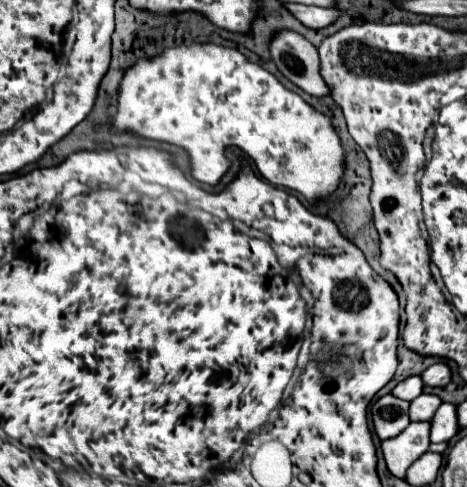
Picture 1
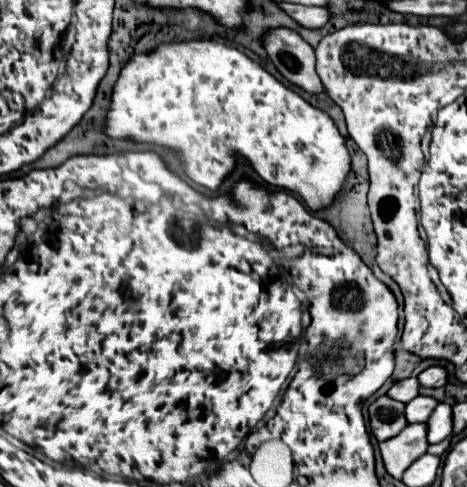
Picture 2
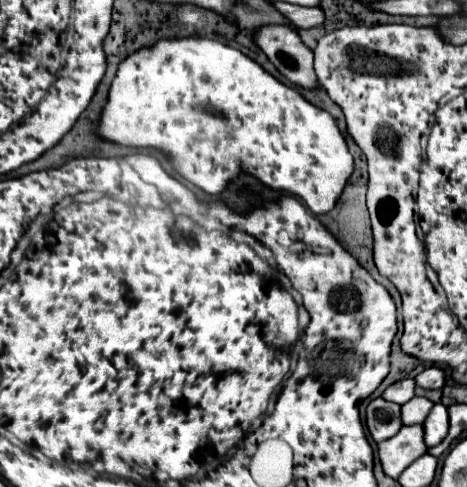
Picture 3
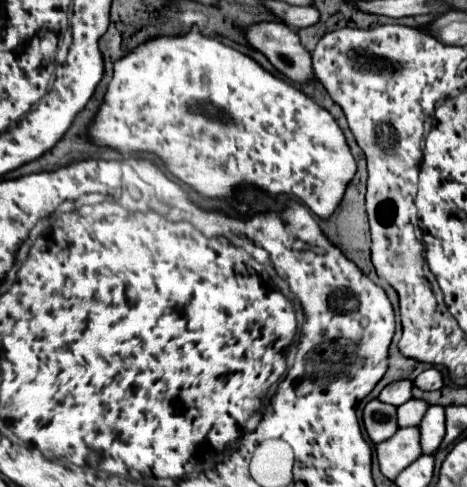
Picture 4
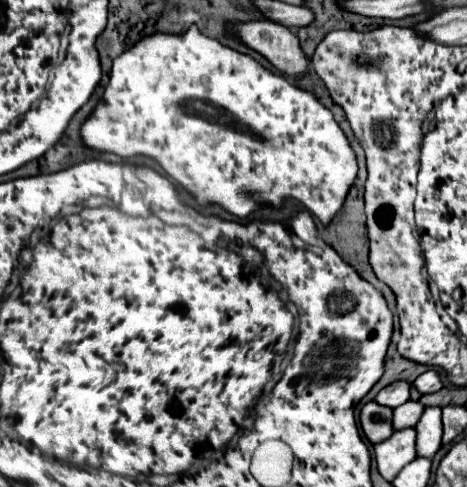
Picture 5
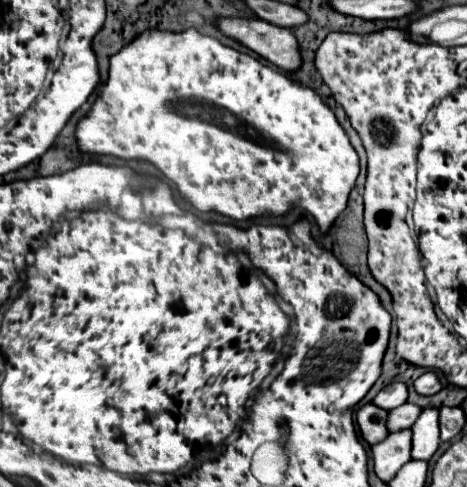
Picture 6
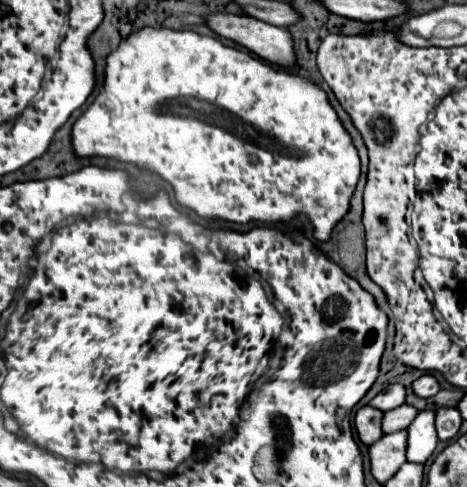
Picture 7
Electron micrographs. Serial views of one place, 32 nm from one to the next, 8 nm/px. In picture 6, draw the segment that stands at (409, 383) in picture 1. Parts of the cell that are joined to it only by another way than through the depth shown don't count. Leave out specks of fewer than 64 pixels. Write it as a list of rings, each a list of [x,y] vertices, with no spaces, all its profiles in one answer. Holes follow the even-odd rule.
[[[392,382],[392,384],[388,384],[384,390],[380,390],[376,394],[376,398],[372,400],[372,404],[376,404],[382,410],[392,410],[392,408],[398,408],[400,404],[404,404],[406,398],[408,398],[406,384]]]

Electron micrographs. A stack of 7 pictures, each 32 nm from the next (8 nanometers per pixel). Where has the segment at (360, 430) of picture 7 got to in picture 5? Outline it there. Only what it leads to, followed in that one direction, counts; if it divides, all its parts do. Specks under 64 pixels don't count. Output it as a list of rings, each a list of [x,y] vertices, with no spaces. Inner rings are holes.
[[[368,402],[360,410],[360,424],[366,434],[366,438],[372,444],[384,442],[388,436],[392,436],[392,410],[384,408],[376,402]]]

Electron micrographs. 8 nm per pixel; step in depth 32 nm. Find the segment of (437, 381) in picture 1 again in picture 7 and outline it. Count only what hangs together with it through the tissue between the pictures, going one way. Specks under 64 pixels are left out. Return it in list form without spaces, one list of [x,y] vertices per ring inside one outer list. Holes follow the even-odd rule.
[[[424,374],[424,376],[420,376],[418,380],[412,382],[412,390],[420,398],[430,398],[430,396],[438,394],[440,386],[438,386],[438,382],[436,382],[436,378],[432,374]]]

